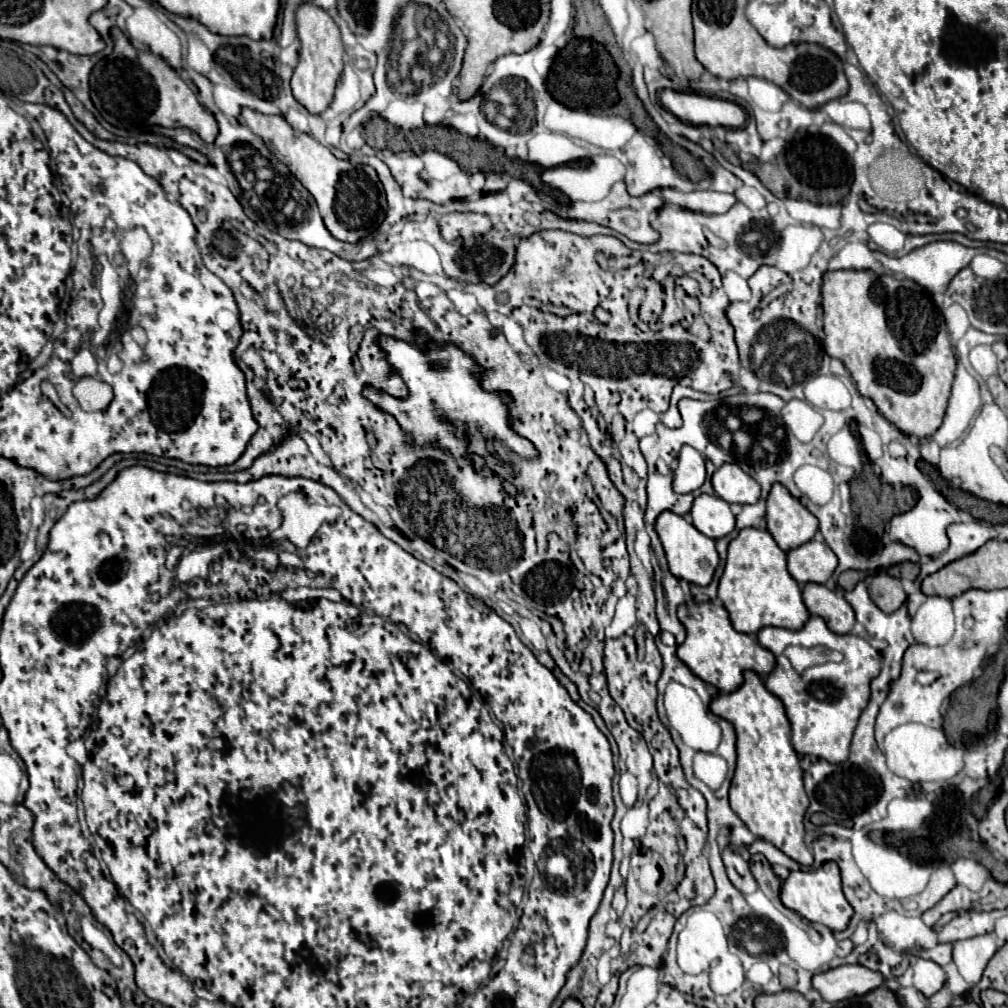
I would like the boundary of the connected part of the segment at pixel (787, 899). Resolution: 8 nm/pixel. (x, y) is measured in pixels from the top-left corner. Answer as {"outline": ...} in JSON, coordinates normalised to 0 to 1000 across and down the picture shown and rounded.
{"outline":[[[819,854],[817,858],[813,858],[808,864],[784,864],[782,872],[776,876],[774,892],[782,902],[794,906],[798,912],[802,912],[806,916],[815,916],[815,918],[823,920],[825,924],[839,922],[839,918],[847,906],[843,896],[837,892],[835,878],[833,878],[833,862],[827,854]]]}

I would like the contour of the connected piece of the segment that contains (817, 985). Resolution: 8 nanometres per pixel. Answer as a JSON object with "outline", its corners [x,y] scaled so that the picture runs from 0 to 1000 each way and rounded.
{"outline":[[[833,957],[806,969],[806,979],[821,995],[859,987],[861,983],[871,981],[875,975],[877,969],[869,963],[859,961],[857,957]]]}

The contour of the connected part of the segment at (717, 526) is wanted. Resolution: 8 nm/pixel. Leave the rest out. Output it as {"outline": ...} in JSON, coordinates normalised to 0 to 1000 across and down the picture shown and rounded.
{"outline":[[[692,491],[685,505],[688,523],[704,535],[714,535],[728,525],[724,501],[710,491]]]}

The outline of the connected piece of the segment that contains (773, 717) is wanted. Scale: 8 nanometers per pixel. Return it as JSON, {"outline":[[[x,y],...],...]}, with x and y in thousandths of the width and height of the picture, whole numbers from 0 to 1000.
{"outline":[[[738,666],[738,678],[726,686],[726,688],[716,688],[704,697],[704,705],[728,719],[732,737],[732,759],[726,771],[726,781],[724,781],[724,801],[728,807],[740,816],[740,820],[754,832],[766,836],[772,840],[776,846],[780,846],[784,852],[788,852],[794,858],[806,858],[806,846],[798,836],[798,807],[802,803],[802,791],[796,779],[796,763],[794,763],[794,753],[784,737],[784,715],[780,711],[778,699],[770,689],[766,689],[756,674],[748,666]]]}

